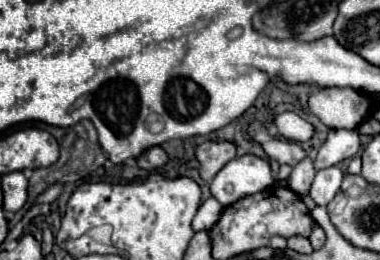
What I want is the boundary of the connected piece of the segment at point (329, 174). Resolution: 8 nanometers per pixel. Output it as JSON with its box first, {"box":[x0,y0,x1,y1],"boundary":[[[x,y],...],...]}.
{"box":[309,167,343,207],"boundary":[[[327,167],[327,169],[317,171],[313,185],[311,185],[311,191],[309,191],[311,199],[317,205],[327,207],[327,203],[337,195],[341,181],[343,181],[343,171],[339,167]]]}

